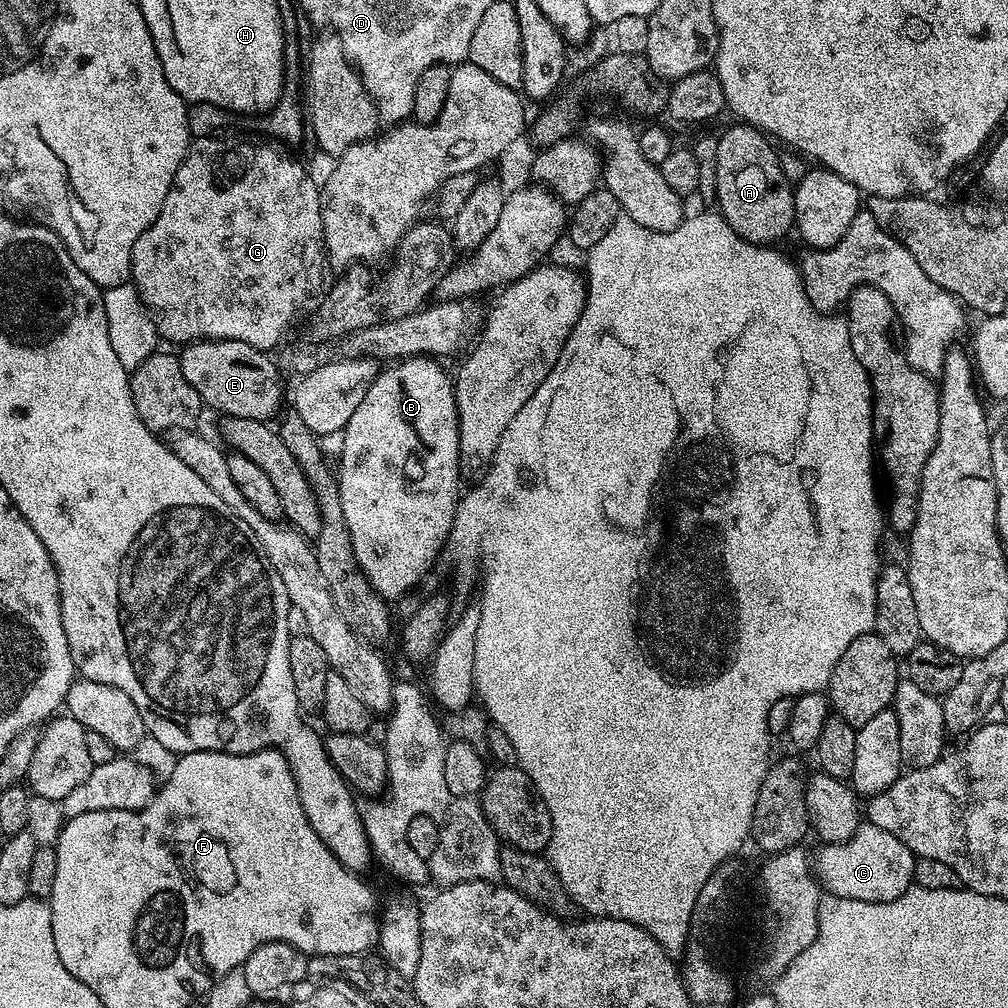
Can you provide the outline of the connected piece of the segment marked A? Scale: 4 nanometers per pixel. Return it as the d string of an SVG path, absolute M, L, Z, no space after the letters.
M736 122L733 128L726 129L724 133L720 132L718 137L715 203L718 205L720 215L748 243L761 246L775 245L780 242L776 240L782 239L788 231L790 233L793 231L796 215L794 214L794 198L792 197L794 188L782 174L777 149L772 149L773 141L759 128L754 128L747 122Z

